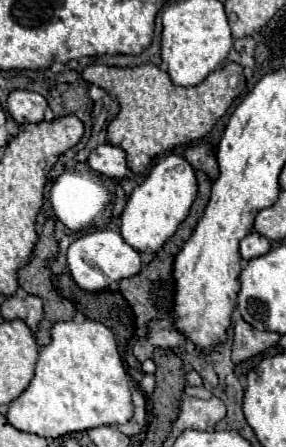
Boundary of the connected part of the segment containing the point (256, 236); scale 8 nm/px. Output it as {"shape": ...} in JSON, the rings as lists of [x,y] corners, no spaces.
{"shape":[[[252,231],[250,235],[246,235],[240,243],[240,255],[242,259],[254,259],[260,255],[266,255],[270,251],[270,241],[266,237],[262,237],[260,233]]]}

